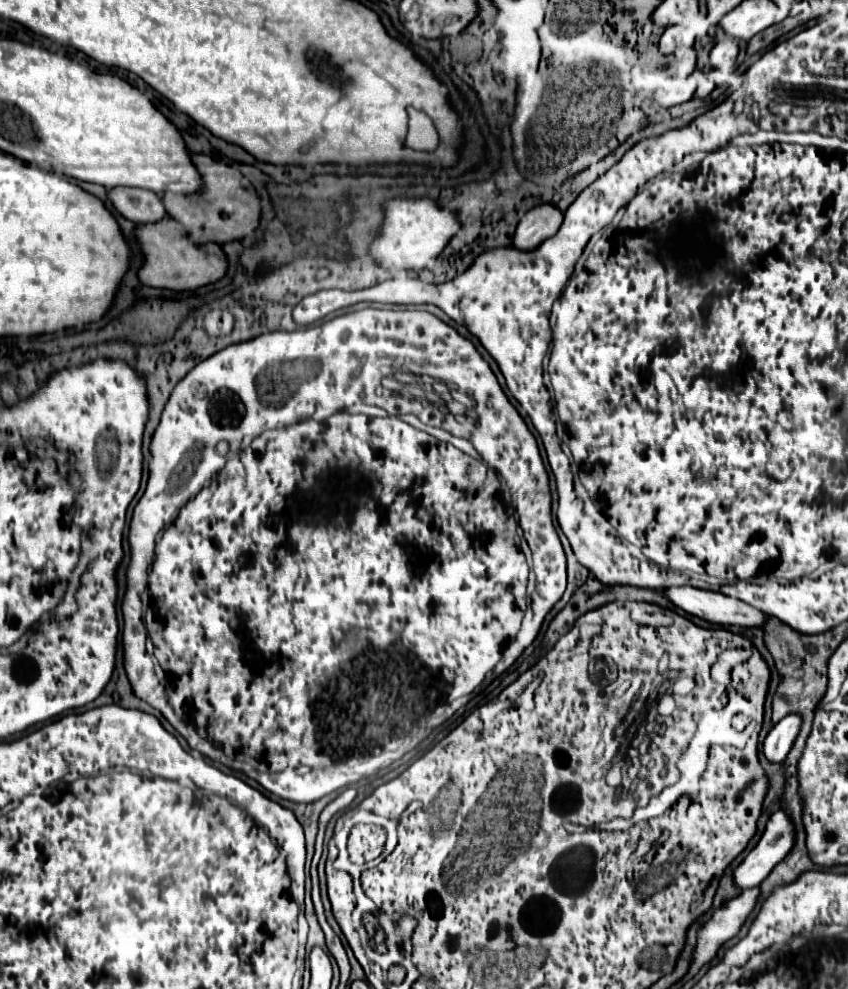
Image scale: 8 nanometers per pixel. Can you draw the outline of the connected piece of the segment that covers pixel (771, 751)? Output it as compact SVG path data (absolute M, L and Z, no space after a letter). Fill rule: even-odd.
M799 715L783 717L765 737L763 753L769 763L783 763L799 733Z

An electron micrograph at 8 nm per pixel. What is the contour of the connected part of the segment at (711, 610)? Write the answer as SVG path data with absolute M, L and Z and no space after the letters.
M689 585L683 587L671 587L661 591L675 607L683 609L689 615L695 615L699 619L705 619L709 623L717 625L741 625L741 627L761 627L765 621L765 615L739 601L731 599L723 593L695 589Z

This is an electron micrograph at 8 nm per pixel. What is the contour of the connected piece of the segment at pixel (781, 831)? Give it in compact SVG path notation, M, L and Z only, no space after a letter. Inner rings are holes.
M777 811L769 817L767 827L753 851L739 863L733 871L733 883L739 889L759 887L761 881L771 873L771 869L783 861L793 845L793 823L785 811Z

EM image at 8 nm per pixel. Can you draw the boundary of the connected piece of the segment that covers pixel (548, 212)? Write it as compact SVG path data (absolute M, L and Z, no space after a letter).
M539 205L533 207L525 217L519 221L513 247L519 251L533 251L545 239L553 237L563 221L563 213L553 205Z

